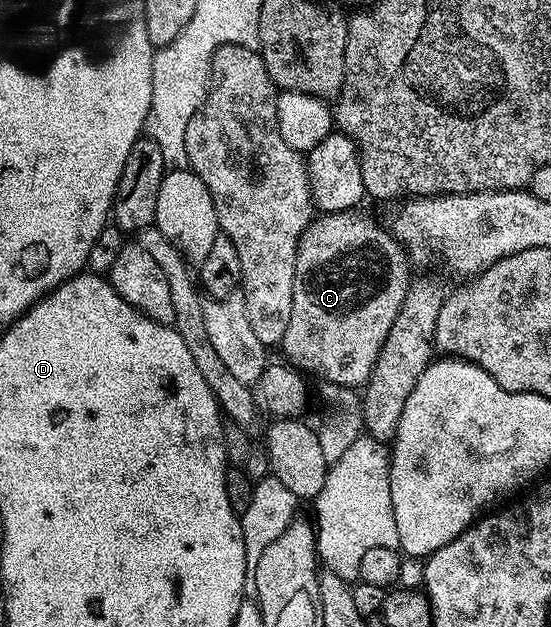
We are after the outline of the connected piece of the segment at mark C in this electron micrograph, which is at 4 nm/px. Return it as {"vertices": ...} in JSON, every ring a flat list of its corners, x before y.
{"vertices":[[360,210,317,215,302,234,298,246,294,310,290,310,290,322,282,341,283,359,293,369,305,373,320,371,329,384,353,390,367,384,378,362,382,342,386,342,386,334,390,334,390,326,394,326,394,318,402,310,402,298,406,298,408,285,414,279,413,273,408,273,408,259,409,253,391,231,363,216]]}

